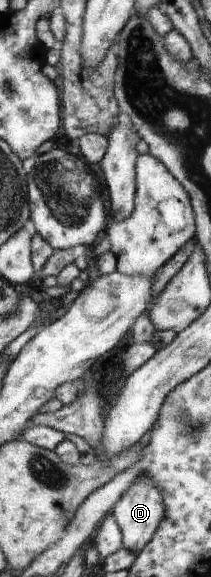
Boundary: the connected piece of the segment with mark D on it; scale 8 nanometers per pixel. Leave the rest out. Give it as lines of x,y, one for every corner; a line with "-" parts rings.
148,476
134,482
130,486
129,492
121,498
112,512
122,532
123,547
128,552
134,552
134,555
140,553
153,540
154,534
165,518
165,513
164,496
161,494
161,488
156,486
156,482
152,478
148,478

